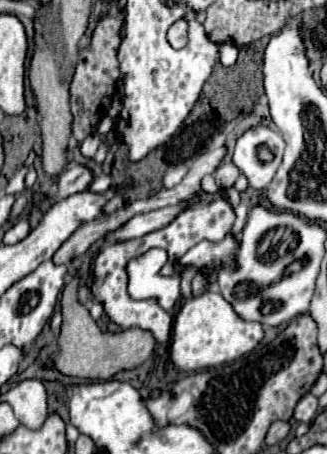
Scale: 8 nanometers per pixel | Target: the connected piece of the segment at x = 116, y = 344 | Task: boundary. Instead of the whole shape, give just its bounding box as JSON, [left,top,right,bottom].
[51,272,155,380]

